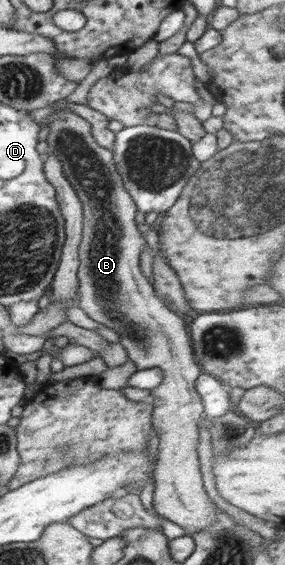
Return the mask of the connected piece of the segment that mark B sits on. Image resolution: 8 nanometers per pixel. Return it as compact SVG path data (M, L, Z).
M66 108L54 113L56 118L47 124L49 127L49 135L46 138L49 145L48 151L55 154L57 159L61 161L65 178L75 189L83 211L82 239L78 246L80 265L77 304L89 318L117 333L119 342L125 347L128 357L135 363L138 370L160 368L167 375L167 379L153 389L153 395L150 399L154 403L153 430L158 432L160 444L158 446L160 449L159 458L157 458L152 471L155 483L153 506L159 516L184 529L185 535L192 536L193 533L205 532L217 520L216 512L219 510L203 488L199 456L197 455L199 444L197 425L199 417L204 412L204 406L194 386L196 378L203 370L194 359L192 340L185 329L185 321L157 297L154 287L141 271L139 254L147 243L135 223L135 212L138 208L124 187L124 181L113 158L113 151L98 144L93 138L89 122L76 112Z

